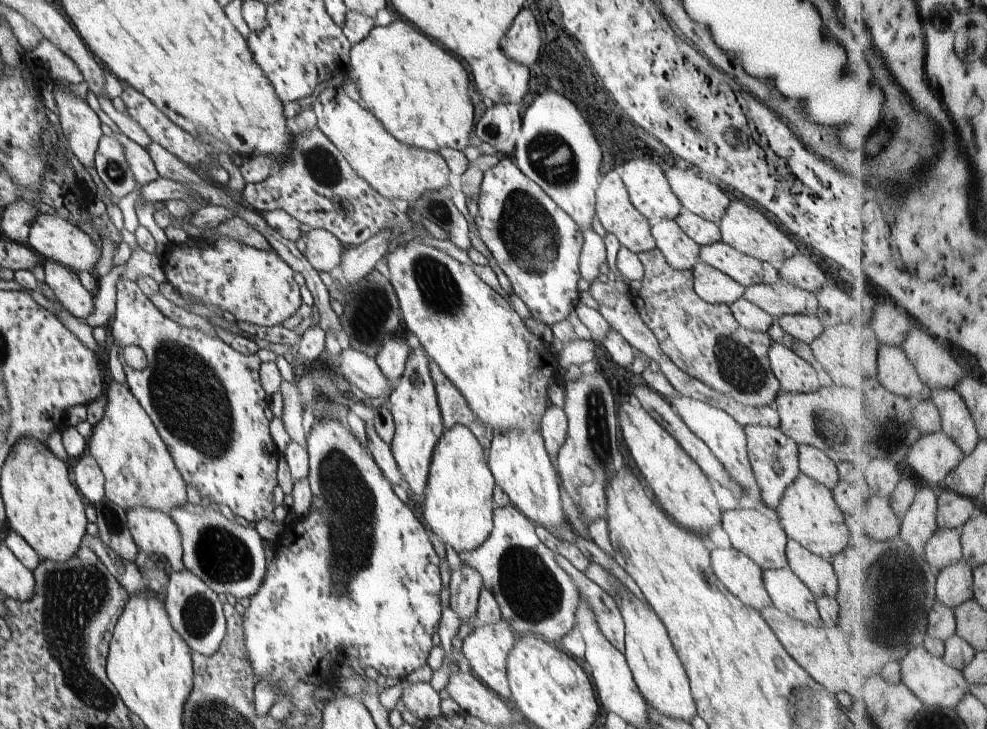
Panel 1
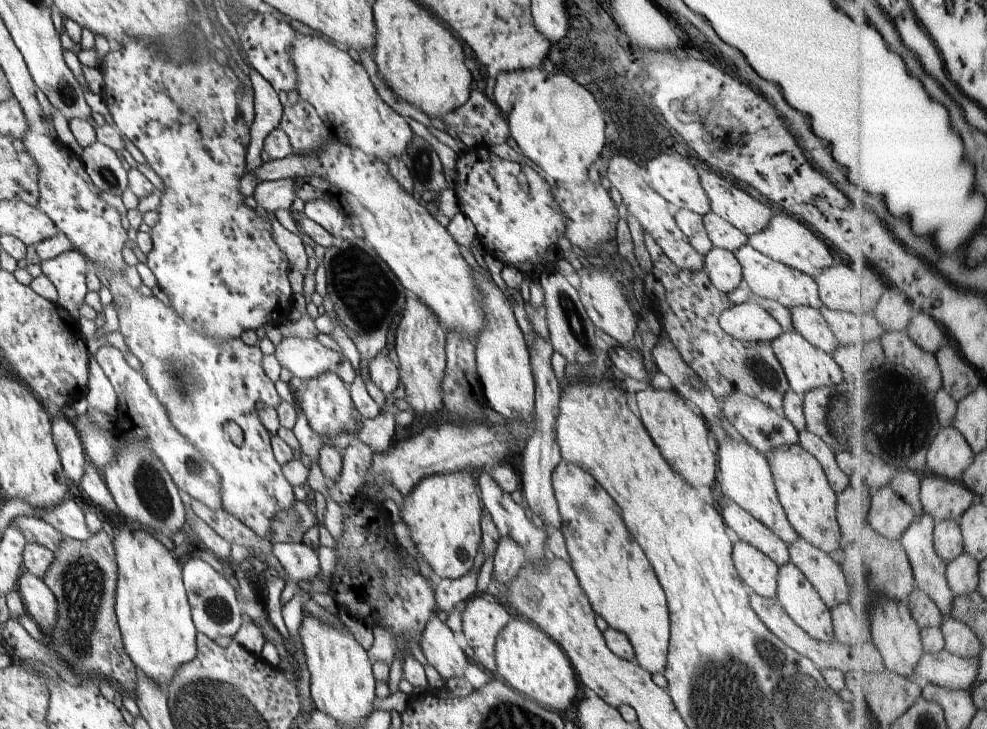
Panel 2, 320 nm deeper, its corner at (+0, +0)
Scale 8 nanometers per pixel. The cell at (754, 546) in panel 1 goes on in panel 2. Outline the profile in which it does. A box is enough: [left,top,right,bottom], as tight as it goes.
[719,503,790,567]

